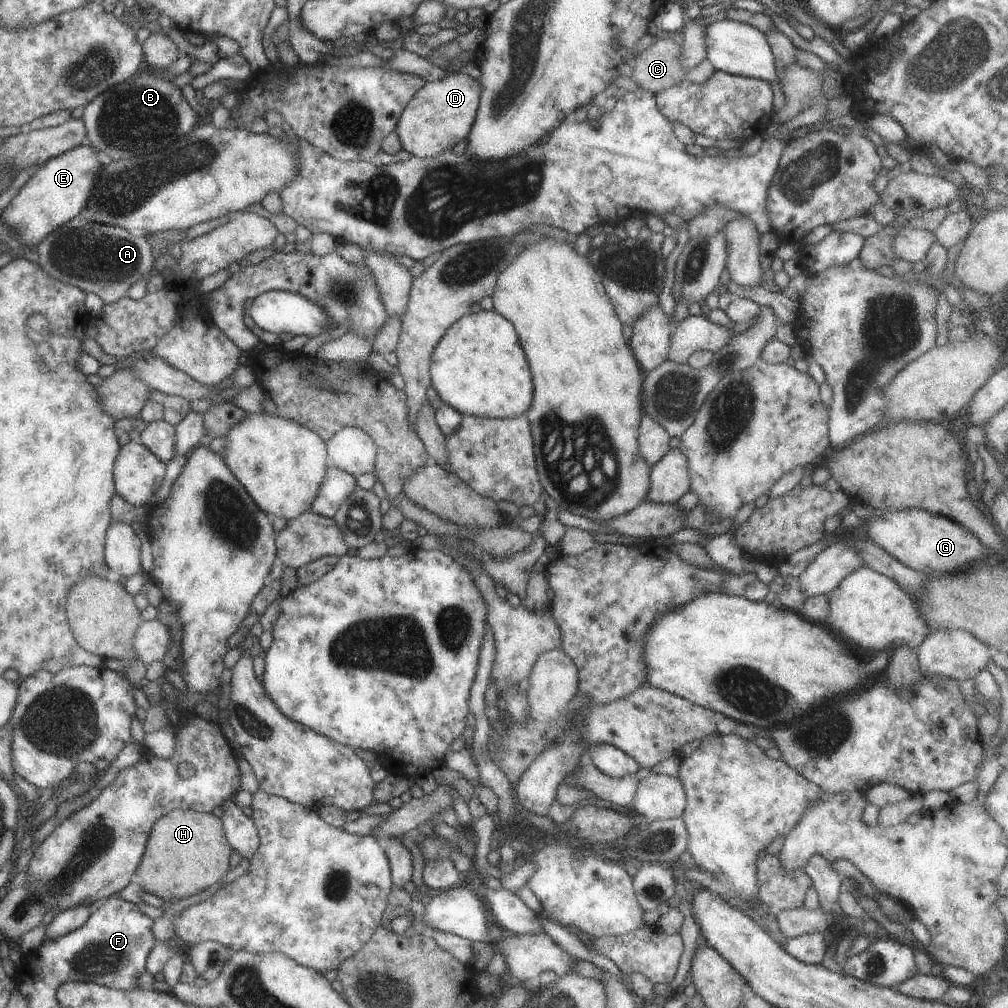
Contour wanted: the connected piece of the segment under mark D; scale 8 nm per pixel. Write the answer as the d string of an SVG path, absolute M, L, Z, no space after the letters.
M466 71L448 73L440 80L427 82L412 96L412 100L402 110L395 132L402 149L411 155L432 158L450 150L467 138L480 102L479 80L472 78Z

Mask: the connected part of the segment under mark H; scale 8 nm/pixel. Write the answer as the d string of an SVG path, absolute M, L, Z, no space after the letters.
M190 809L170 810L152 826L144 856L131 880L164 901L183 899L206 890L226 876L232 849L224 836L220 817Z

